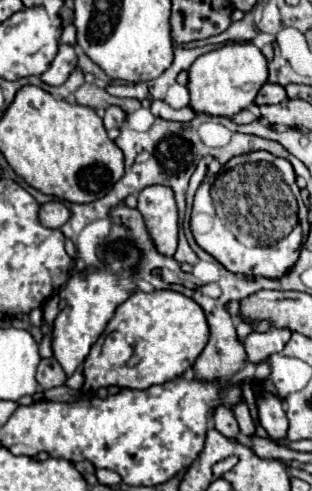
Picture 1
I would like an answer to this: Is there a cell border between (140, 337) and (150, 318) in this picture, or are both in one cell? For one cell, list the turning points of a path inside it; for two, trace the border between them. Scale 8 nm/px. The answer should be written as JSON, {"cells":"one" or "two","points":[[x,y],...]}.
{"cells":"one","points":[[142,328]]}

